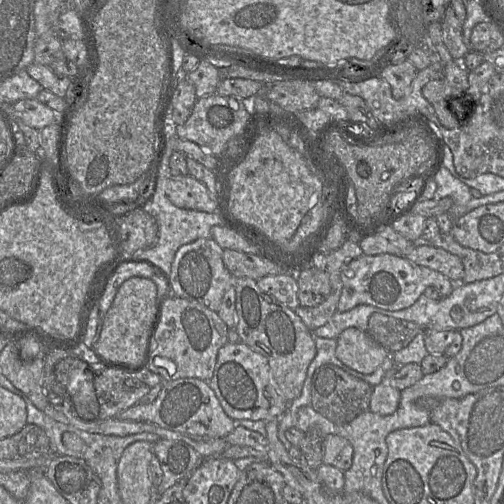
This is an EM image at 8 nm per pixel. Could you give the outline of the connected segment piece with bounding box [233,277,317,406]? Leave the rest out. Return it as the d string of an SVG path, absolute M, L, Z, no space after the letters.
M233 278L233 285L236 294L236 332L242 343L267 359L276 385L288 406L288 403L300 396L307 369L316 356L313 333L295 311L264 293L256 280Z

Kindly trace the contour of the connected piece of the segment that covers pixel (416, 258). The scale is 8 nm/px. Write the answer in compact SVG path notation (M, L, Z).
M424 241L414 243L413 249L405 257L417 265L425 266L442 273L444 276L446 276L454 283L461 283L464 277L464 266L461 259L458 256L442 248L434 247L431 244L426 243Z

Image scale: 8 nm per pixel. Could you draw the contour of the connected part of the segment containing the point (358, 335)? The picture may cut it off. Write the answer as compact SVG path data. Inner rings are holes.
M354 327L342 331L336 341L336 357L362 374L372 374L390 357L390 353L372 337Z

